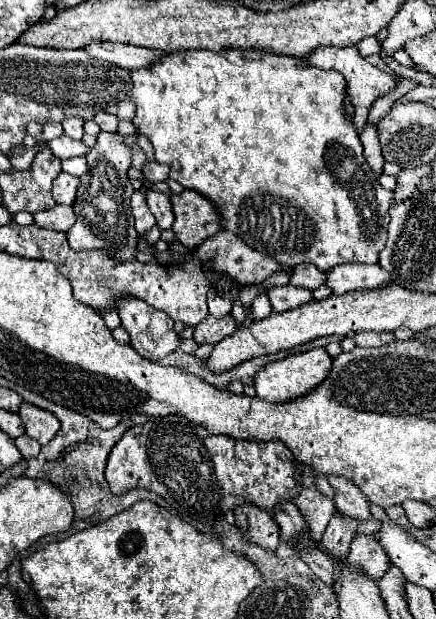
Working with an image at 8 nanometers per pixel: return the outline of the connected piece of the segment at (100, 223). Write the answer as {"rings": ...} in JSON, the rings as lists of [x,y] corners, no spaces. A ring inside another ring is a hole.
{"rings":[[[98,134],[98,144],[90,150],[88,172],[80,178],[80,188],[74,200],[76,224],[66,232],[70,248],[74,250],[94,250],[102,248],[106,254],[118,258],[120,262],[134,260],[138,232],[134,230],[134,216],[130,212],[130,196],[134,192],[126,172],[130,168],[132,150],[122,142],[120,134]]]}

